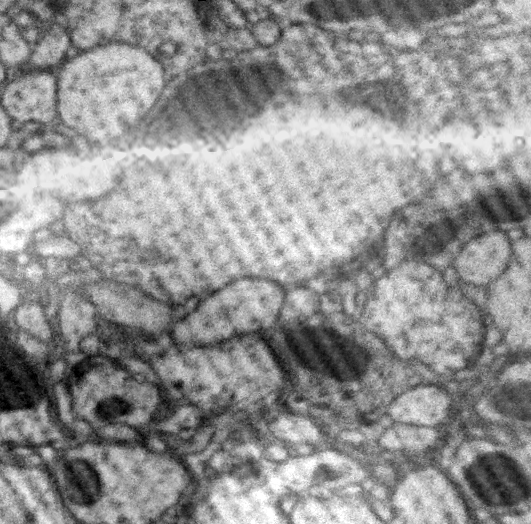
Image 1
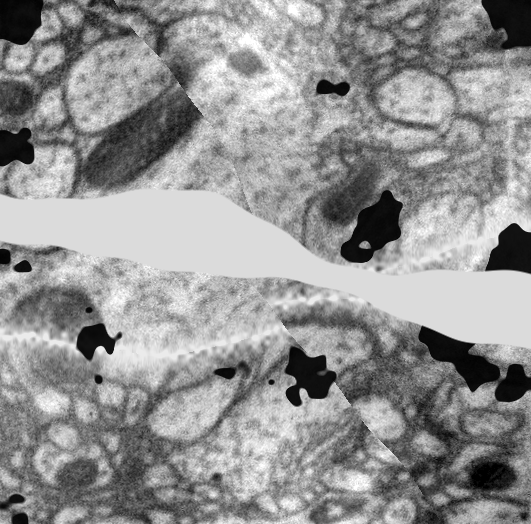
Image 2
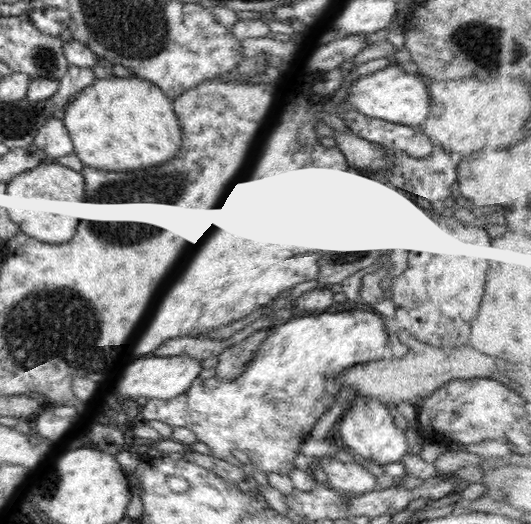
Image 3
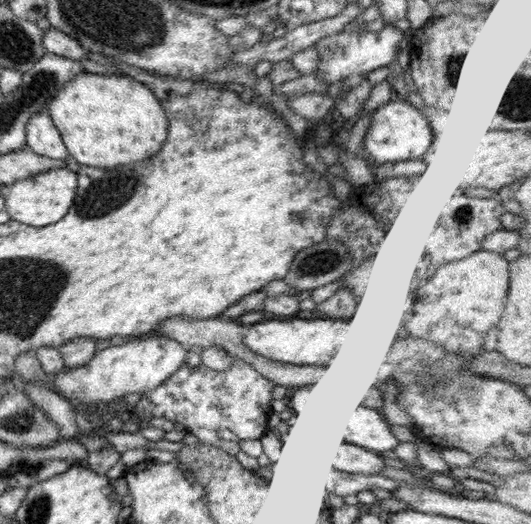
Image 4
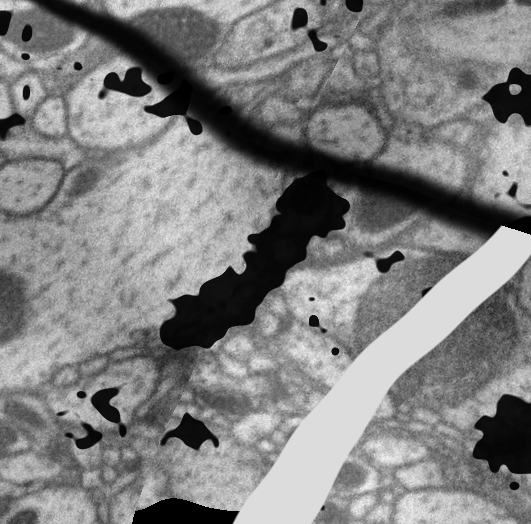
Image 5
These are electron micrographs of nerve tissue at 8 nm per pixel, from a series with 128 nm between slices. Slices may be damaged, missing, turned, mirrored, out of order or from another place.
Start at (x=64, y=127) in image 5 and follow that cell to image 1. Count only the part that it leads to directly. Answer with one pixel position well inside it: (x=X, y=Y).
(x=32, y=98)

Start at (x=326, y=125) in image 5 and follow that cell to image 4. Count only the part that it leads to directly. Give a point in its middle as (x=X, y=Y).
(x=396, y=131)

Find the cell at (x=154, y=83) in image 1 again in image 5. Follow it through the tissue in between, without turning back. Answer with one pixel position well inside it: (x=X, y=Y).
(x=121, y=102)

